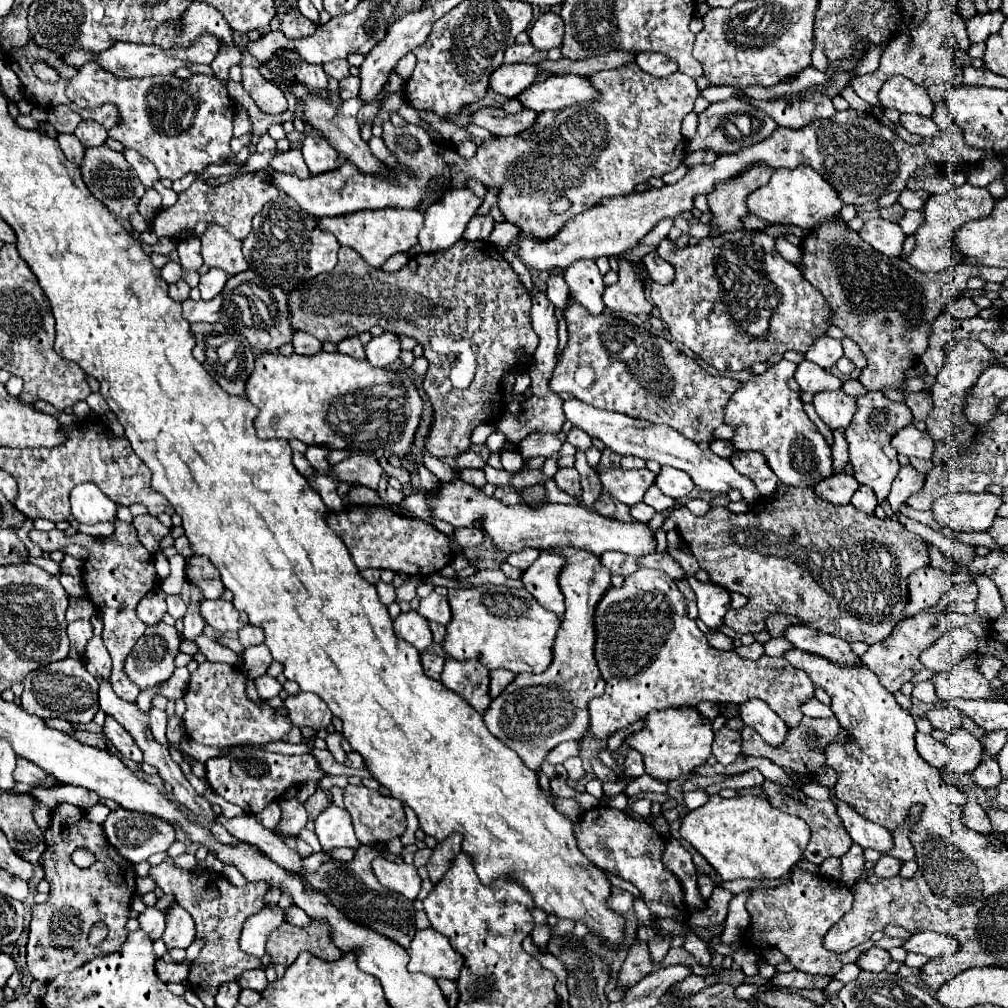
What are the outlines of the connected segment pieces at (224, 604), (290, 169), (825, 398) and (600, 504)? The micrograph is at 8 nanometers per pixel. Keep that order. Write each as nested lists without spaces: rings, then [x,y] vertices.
[[[203,599],[201,603],[201,613],[205,617],[205,621],[221,631],[221,633],[227,633],[227,631],[239,631],[241,627],[247,625],[247,615],[237,611],[233,607],[233,603],[225,601],[225,599],[215,599],[215,601],[209,601],[209,599]]]
[[[293,147],[289,149],[287,153],[279,153],[271,159],[271,169],[279,171],[279,173],[289,173],[289,175],[295,175],[295,177],[309,177],[309,169],[303,161],[303,155],[301,155],[301,149],[299,147]]]
[[[821,391],[813,397],[813,407],[817,415],[831,427],[847,427],[855,415],[855,399],[843,391]]]
[[[599,497],[595,503],[593,503],[595,511],[601,513],[603,517],[615,517],[615,505],[609,497]]]

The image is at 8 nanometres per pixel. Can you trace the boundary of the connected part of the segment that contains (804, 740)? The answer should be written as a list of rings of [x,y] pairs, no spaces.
[[[803,717],[799,725],[795,725],[795,729],[787,731],[787,741],[783,741],[783,745],[773,747],[767,745],[759,733],[755,733],[755,729],[751,727],[743,727],[741,729],[743,735],[743,755],[745,757],[767,757],[771,759],[775,765],[779,765],[781,769],[789,769],[793,773],[799,773],[803,777],[813,777],[813,773],[817,773],[819,769],[823,769],[827,765],[823,753],[827,749],[827,745],[831,743],[845,743],[849,739],[849,733],[839,725],[839,721],[835,717],[829,719],[813,719],[813,717]]]

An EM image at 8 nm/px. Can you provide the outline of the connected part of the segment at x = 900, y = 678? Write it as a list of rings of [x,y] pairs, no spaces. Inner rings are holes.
[[[927,609],[927,611],[923,611],[923,613],[919,613],[919,615],[911,617],[911,619],[905,619],[903,623],[899,623],[893,629],[893,633],[885,641],[871,645],[867,649],[867,653],[861,657],[861,661],[871,671],[877,673],[881,685],[887,691],[895,693],[897,689],[901,689],[903,683],[907,683],[917,671],[923,669],[921,661],[919,661],[919,653],[923,649],[927,649],[927,645],[933,645],[933,641],[937,637],[941,637],[947,629],[951,629],[951,627],[965,627],[965,629],[973,629],[973,633],[977,637],[987,637],[987,633],[989,633],[989,621],[987,619],[981,619],[977,613],[973,613],[973,615],[955,615],[955,613],[947,613],[945,615],[945,613],[947,611],[933,613],[933,609]]]

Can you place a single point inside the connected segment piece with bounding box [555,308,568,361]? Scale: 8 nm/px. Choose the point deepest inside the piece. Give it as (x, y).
(562, 327)

